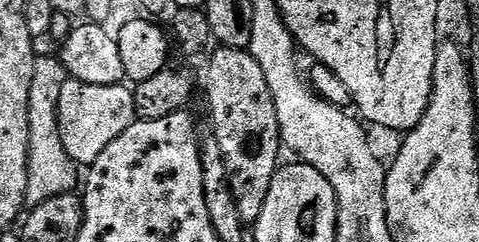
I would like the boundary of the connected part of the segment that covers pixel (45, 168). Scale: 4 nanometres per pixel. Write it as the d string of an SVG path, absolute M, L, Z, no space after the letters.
M41 54L34 65L34 81L30 81L30 101L28 102L28 184L25 204L34 208L50 197L72 191L76 183L78 165L66 153L62 145L62 133L58 129L58 101L62 98L62 85L69 79L67 69L55 54Z

